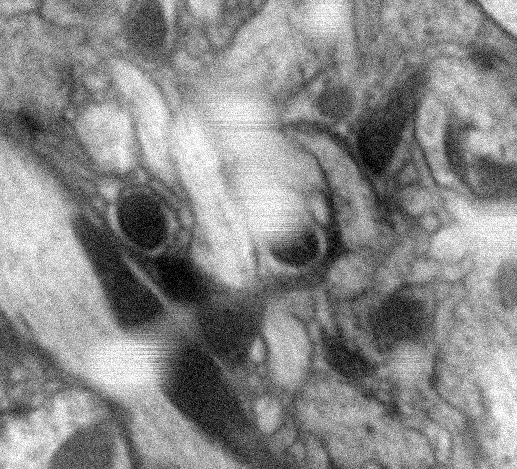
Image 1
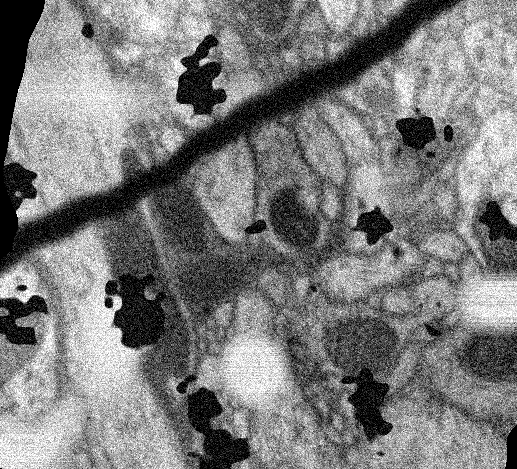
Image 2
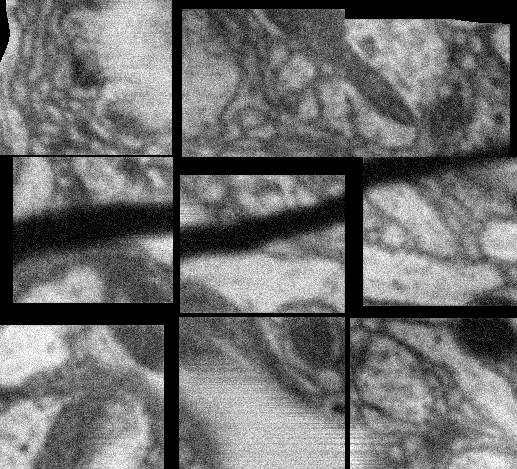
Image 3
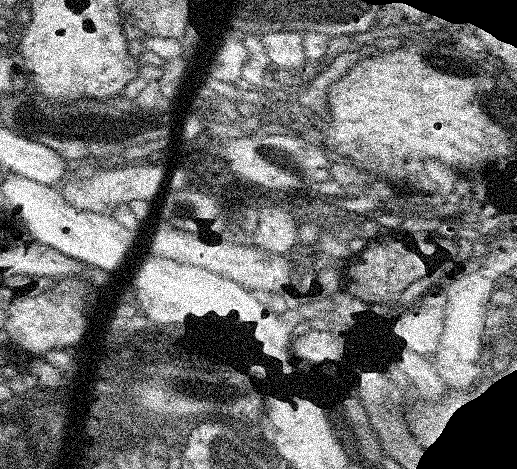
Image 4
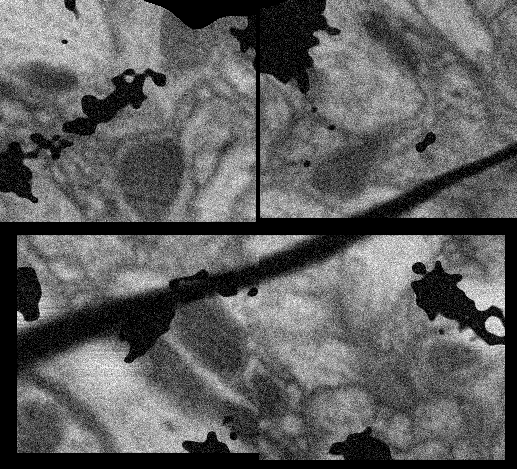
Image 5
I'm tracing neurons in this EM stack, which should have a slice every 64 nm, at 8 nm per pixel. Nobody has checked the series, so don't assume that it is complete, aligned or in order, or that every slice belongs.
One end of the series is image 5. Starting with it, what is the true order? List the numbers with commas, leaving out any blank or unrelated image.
5, 2, 1, 3, 4

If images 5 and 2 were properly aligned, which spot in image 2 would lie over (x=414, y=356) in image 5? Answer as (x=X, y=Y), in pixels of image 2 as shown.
(x=269, y=37)

